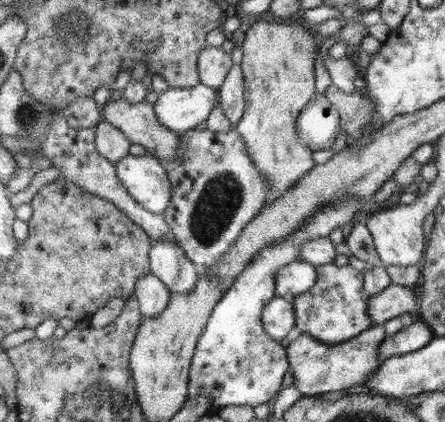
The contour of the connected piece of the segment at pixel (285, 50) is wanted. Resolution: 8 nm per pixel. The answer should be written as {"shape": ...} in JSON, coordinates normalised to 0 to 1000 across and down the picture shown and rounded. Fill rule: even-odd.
{"shape":[[[587,43],[553,73],[544,118],[544,147],[539,152],[548,178],[548,265],[546,277],[530,294],[548,341],[555,344],[562,374],[571,393],[589,408],[602,457],[593,472],[593,488],[625,474],[625,464],[638,464],[688,412],[697,398],[710,393],[701,377],[703,355],[676,339],[667,320],[665,284],[679,265],[692,237],[710,223],[708,206],[708,147],[715,118],[699,81],[674,62],[643,59],[607,43]]]}

